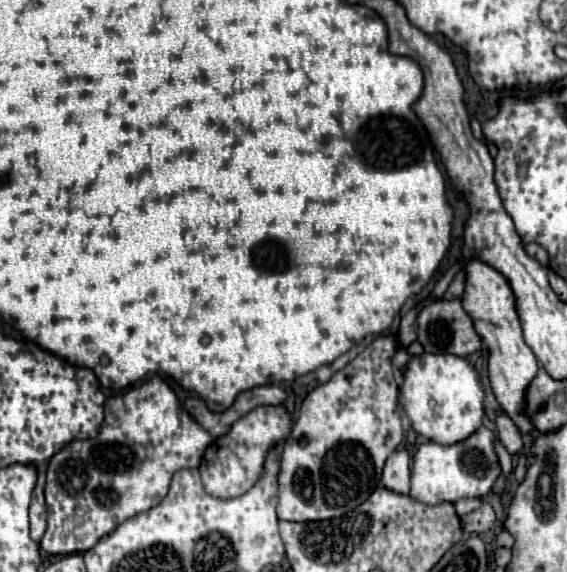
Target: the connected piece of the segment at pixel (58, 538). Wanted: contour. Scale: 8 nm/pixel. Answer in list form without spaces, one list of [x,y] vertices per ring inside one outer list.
[[[158,376],[140,382],[138,386],[126,390],[124,394],[110,396],[104,404],[106,416],[100,426],[96,440],[72,440],[60,452],[56,452],[48,462],[46,472],[46,506],[48,506],[48,530],[42,550],[50,556],[86,552],[102,536],[106,536],[114,526],[122,524],[130,516],[150,510],[158,504],[170,486],[170,480],[180,468],[197,468],[202,454],[206,452],[212,436],[204,430],[180,404],[174,390]]]

